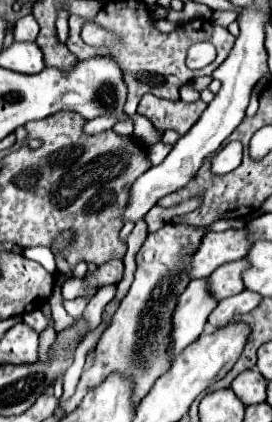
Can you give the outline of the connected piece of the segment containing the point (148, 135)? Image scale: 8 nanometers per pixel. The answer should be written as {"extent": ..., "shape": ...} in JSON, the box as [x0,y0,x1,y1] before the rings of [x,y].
{"extent":[128,114,162,144],"shape":[[[134,114],[134,116],[128,116],[128,118],[134,122],[134,128],[136,128],[140,140],[144,140],[144,142],[148,142],[148,144],[156,144],[156,142],[160,142],[162,134],[154,132],[154,130],[152,130],[152,124],[150,124],[144,116]]]}

